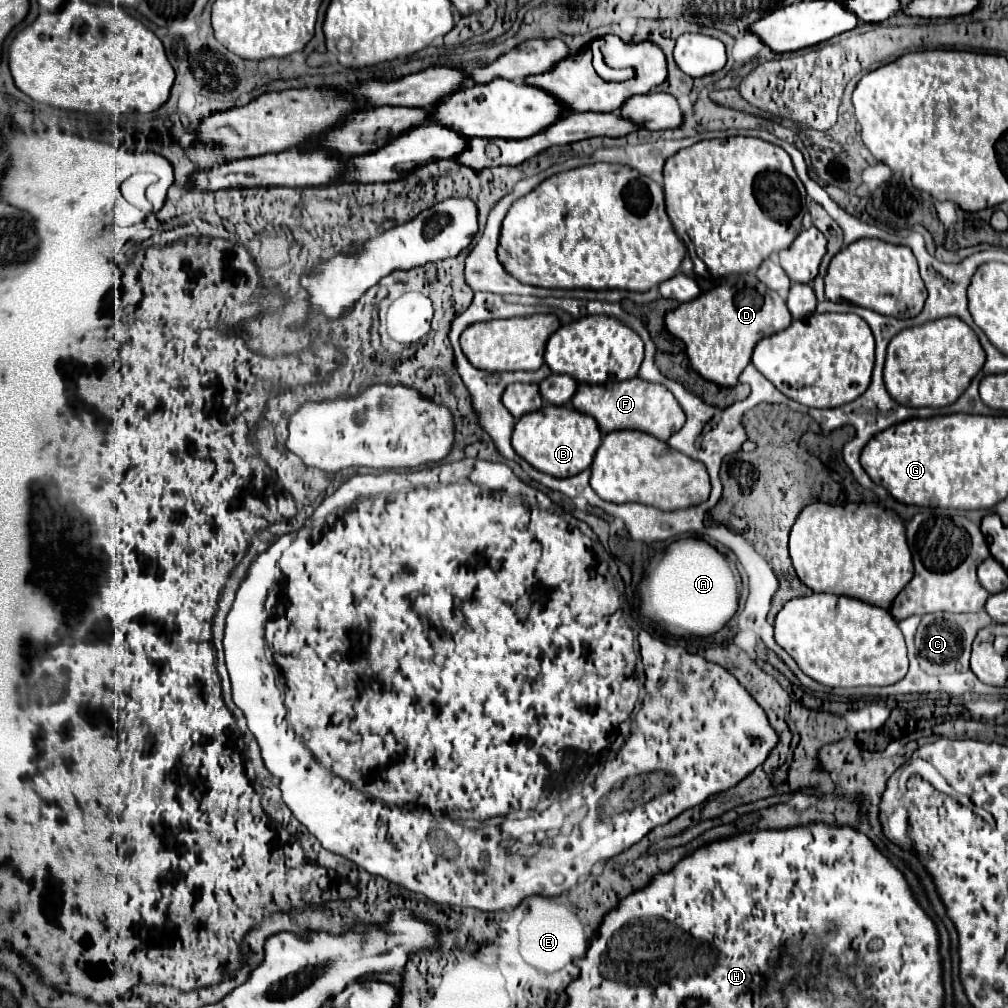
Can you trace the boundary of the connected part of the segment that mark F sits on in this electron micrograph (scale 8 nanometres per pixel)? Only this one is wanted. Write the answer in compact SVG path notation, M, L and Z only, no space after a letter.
M639 377L627 379L627 381L615 381L615 383L605 383L605 385L579 385L577 393L573 395L571 401L573 409L579 413L591 415L597 419L597 425L601 433L611 433L617 429L637 429L645 431L659 441L667 441L673 433L677 433L683 423L685 423L685 413L677 399L657 383L643 381Z

